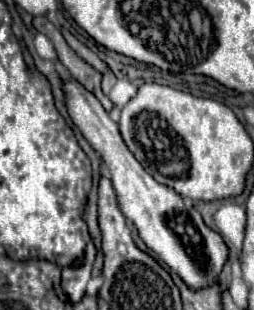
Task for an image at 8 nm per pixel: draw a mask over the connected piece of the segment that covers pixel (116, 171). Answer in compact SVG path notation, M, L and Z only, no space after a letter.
M76 80L64 84L64 92L70 118L106 164L118 196L118 206L126 220L132 220L144 244L164 264L168 264L168 268L176 276L180 276L190 290L204 290L208 286L220 284L222 268L230 256L230 248L226 246L222 236L208 228L200 212L194 206L186 206L180 194L176 194L172 188L166 188L164 184L158 184L142 168L142 164L126 148L118 132L118 124L102 108L102 104L96 100L92 92L86 92L86 88L82 88L82 84L78 84Z

